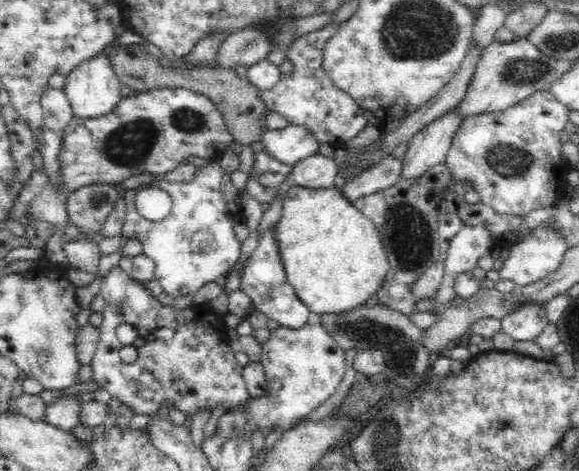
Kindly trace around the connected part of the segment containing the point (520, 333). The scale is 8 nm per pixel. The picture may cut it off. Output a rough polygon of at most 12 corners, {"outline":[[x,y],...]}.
{"outline":[[525,301],[500,320],[514,341],[533,341],[550,324],[546,304]]}

